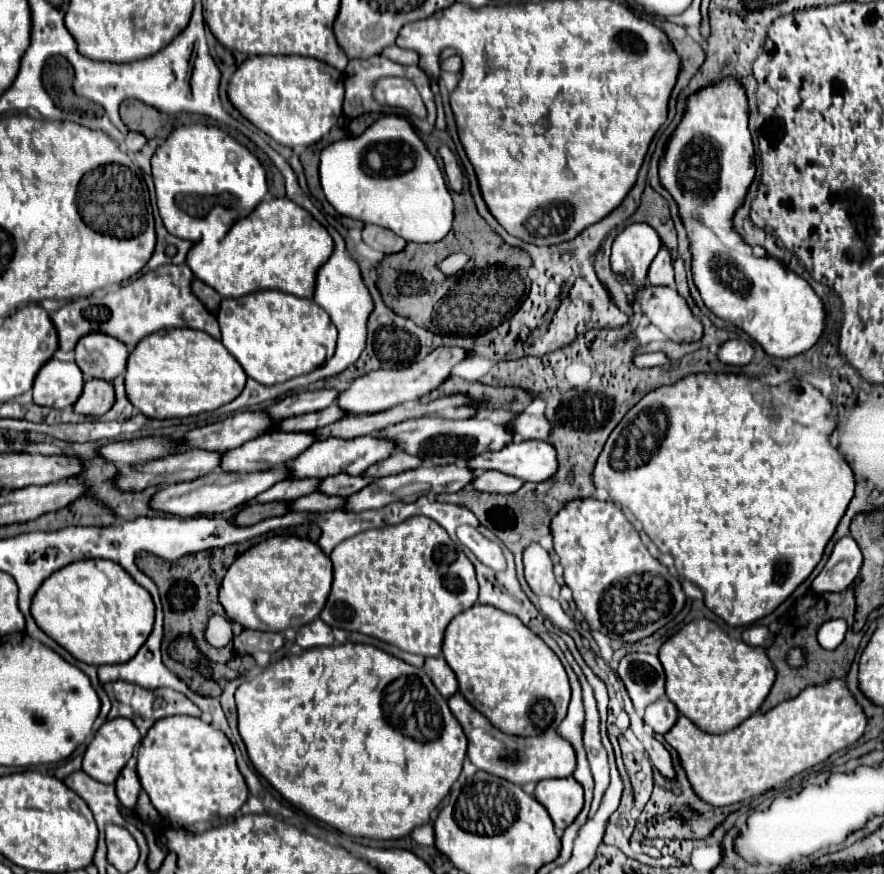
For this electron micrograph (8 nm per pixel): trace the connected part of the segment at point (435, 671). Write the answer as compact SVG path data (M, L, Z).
M438 656L438 658L426 658L424 670L426 670L426 674L432 678L434 686L438 688L438 692L440 692L444 698L450 698L452 694L456 694L456 690L458 690L458 680L456 680L452 668L446 664L446 660L444 660L442 656Z

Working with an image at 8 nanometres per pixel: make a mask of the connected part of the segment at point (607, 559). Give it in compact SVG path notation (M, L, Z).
M596 498L572 500L558 512L558 516L554 516L550 528L554 536L554 550L560 556L560 564L564 566L564 582L572 590L574 602L582 616L588 620L590 630L598 630L612 640L636 642L660 630L684 608L686 598L680 582L670 576L666 566L650 556L638 532L616 504L600 502Z

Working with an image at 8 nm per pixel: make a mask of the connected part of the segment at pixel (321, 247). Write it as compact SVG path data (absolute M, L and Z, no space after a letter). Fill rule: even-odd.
M266 198L258 208L246 216L244 220L238 220L234 228L220 240L220 242L198 242L188 252L186 264L192 268L194 276L212 286L222 298L242 298L246 294L258 292L258 290L278 290L286 292L298 298L312 298L316 288L316 274L322 264L326 264L326 258L330 258L334 252L334 240L328 234L328 230L302 206L288 198Z

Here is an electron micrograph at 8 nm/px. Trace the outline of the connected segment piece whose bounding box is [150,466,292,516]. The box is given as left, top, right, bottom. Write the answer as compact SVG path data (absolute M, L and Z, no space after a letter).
M272 468L266 472L222 472L216 470L212 474L200 476L198 480L192 482L178 482L178 484L168 484L166 488L160 488L156 496L152 498L150 506L168 514L176 516L200 516L200 514L222 514L234 508L240 508L248 502L252 502L260 492L272 488L272 484L290 478L290 470L284 468Z

